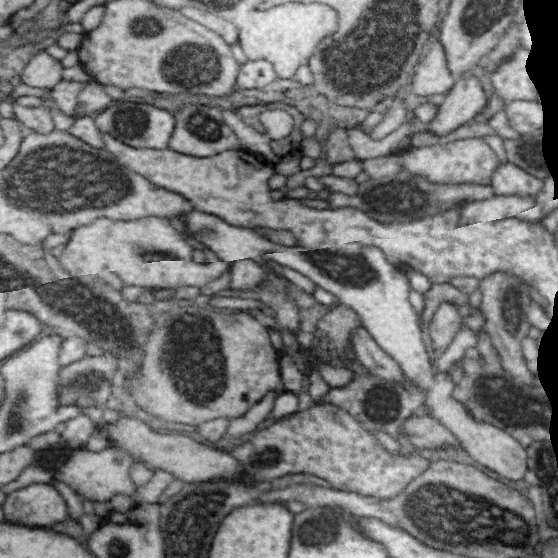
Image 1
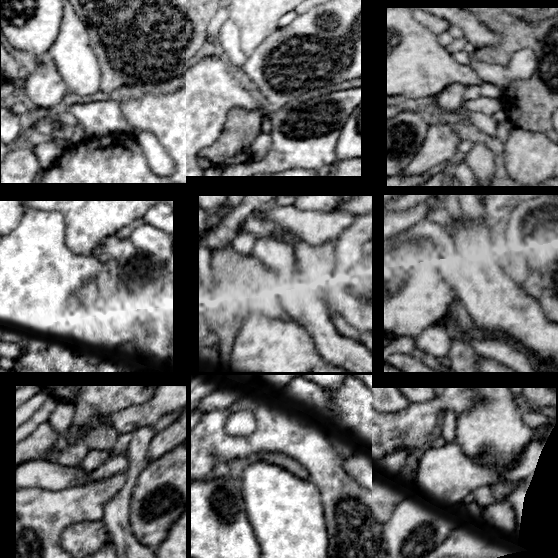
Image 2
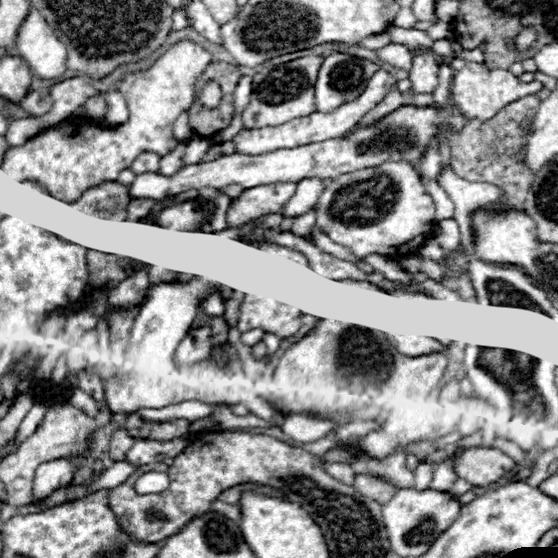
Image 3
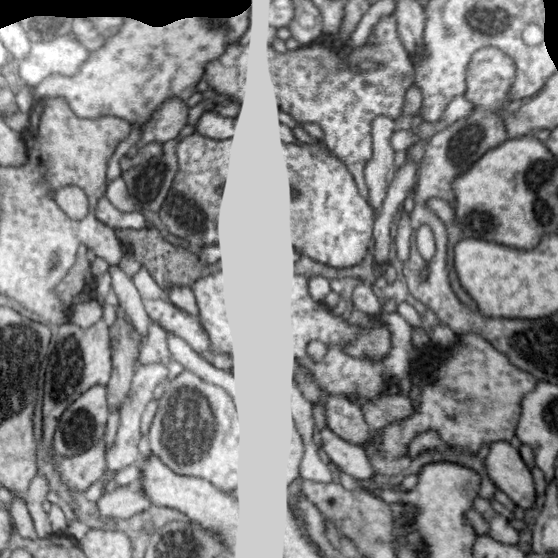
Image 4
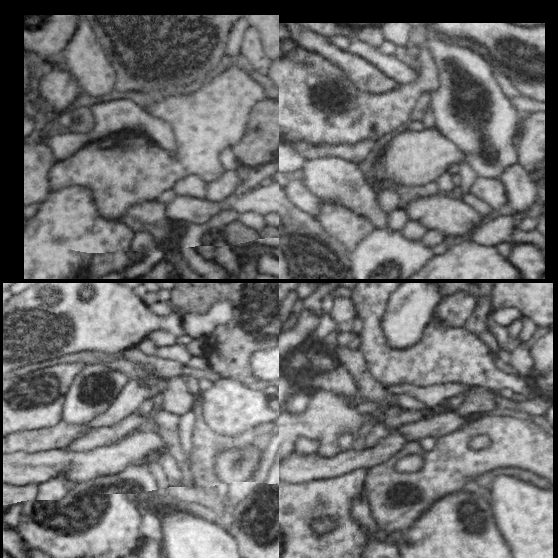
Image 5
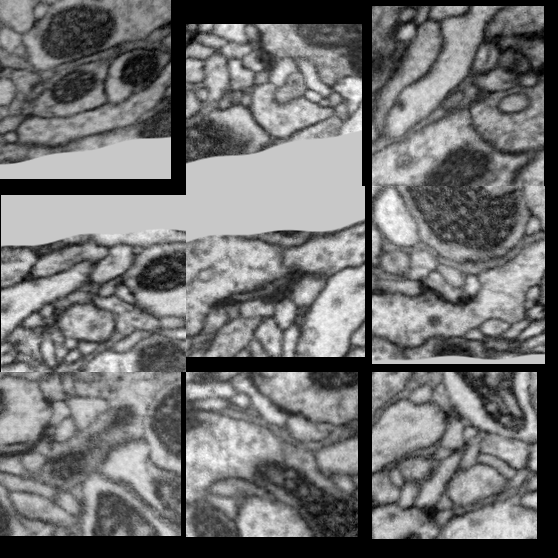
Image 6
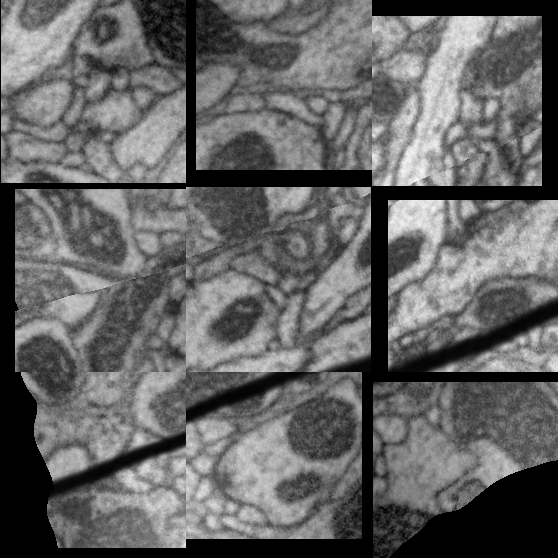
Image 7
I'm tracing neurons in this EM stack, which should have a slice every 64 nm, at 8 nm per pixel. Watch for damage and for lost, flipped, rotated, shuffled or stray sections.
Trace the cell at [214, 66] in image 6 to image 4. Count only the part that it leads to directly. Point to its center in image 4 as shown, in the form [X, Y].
[124, 501]

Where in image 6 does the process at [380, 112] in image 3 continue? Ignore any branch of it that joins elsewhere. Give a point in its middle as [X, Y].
[191, 106]

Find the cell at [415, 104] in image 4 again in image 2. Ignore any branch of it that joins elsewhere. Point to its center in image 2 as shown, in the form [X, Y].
[92, 459]

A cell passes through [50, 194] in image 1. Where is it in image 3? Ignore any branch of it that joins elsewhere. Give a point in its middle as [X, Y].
[404, 135]

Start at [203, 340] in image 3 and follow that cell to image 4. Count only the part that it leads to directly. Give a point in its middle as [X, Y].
[210, 254]

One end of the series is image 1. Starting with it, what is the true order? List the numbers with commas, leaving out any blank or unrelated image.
1, 7, 6, 3, 5, 2, 4

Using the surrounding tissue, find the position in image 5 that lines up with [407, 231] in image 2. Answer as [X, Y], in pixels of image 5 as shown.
[113, 469]

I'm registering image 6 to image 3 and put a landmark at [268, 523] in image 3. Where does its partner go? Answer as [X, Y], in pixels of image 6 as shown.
[260, 519]

